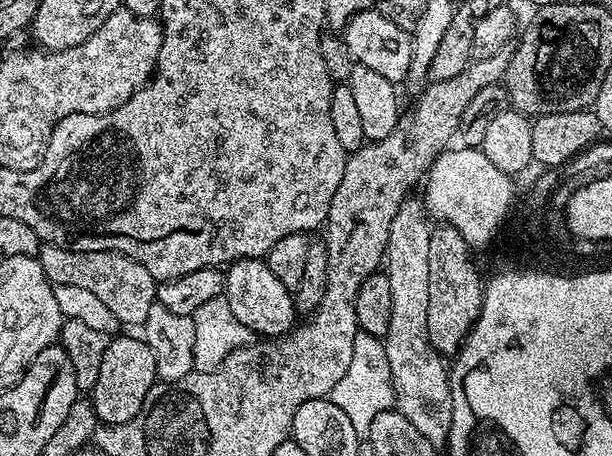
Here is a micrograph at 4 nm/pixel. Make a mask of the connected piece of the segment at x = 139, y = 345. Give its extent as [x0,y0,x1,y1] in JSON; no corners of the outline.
[90,333,158,427]

